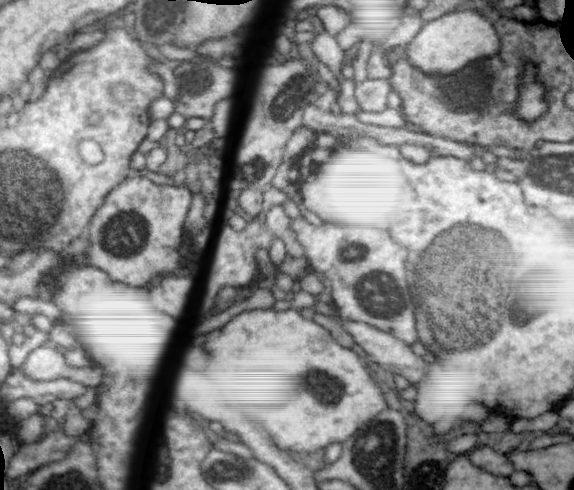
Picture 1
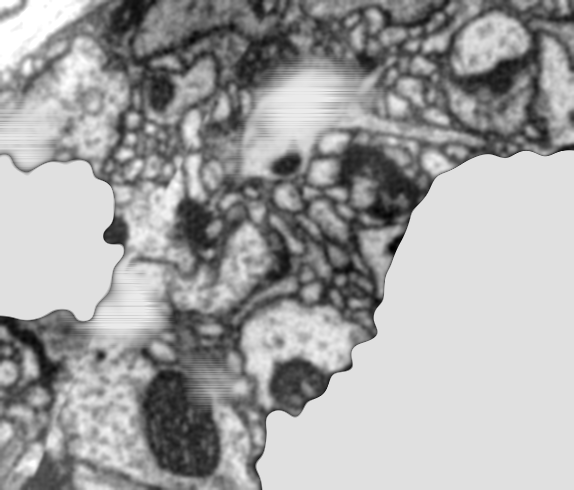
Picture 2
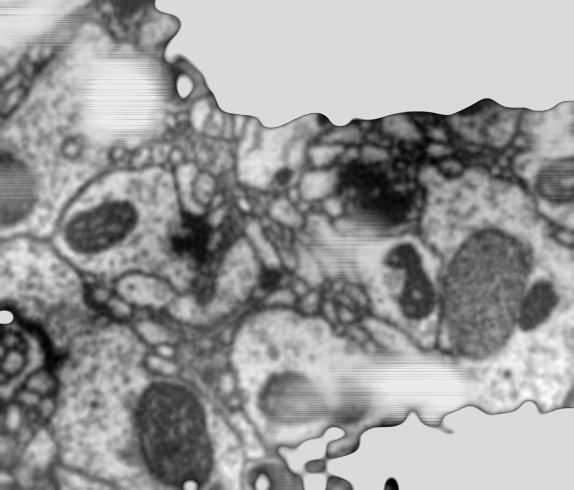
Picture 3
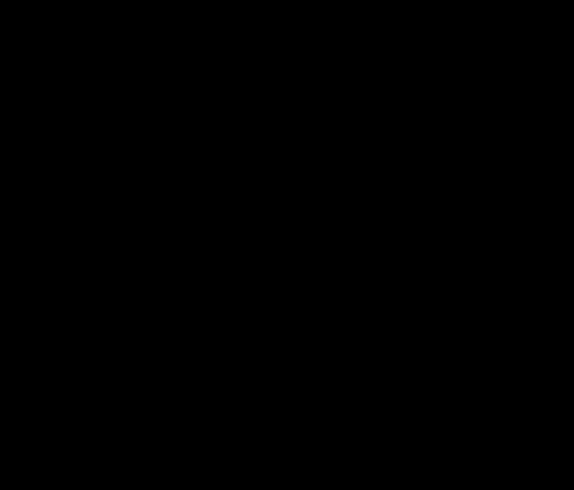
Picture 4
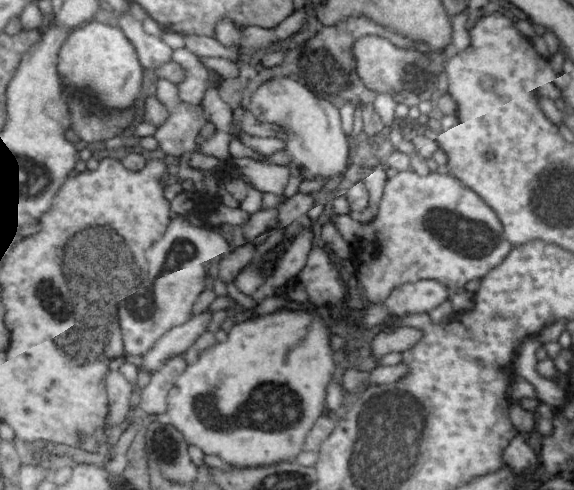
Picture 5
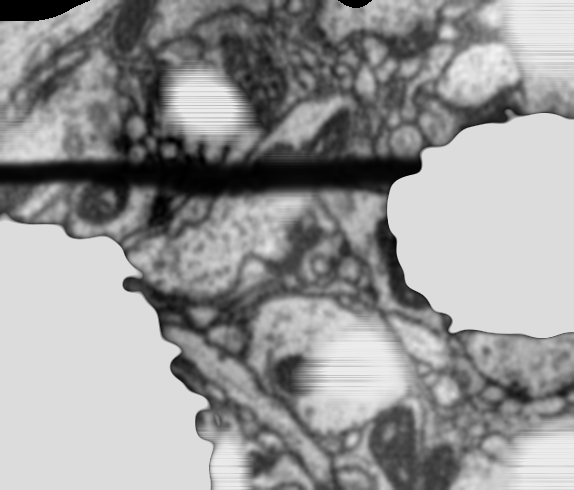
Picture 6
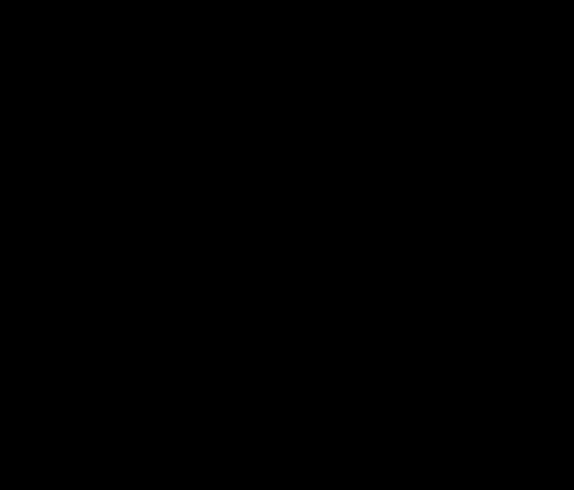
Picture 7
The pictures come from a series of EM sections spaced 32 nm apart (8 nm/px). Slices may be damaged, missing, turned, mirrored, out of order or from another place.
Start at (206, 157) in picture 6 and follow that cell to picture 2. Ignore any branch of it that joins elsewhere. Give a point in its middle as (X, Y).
(222, 112)

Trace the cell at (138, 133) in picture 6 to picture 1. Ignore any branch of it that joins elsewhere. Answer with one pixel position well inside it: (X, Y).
(161, 110)

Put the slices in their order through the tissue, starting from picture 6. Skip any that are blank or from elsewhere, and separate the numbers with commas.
6, 1, 2, 3, 5

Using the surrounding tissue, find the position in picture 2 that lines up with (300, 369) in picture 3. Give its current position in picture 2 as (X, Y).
(307, 356)

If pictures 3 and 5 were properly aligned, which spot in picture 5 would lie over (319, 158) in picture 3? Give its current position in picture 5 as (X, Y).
(267, 151)

